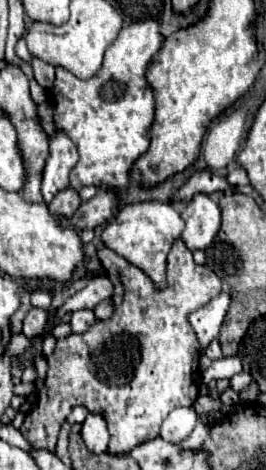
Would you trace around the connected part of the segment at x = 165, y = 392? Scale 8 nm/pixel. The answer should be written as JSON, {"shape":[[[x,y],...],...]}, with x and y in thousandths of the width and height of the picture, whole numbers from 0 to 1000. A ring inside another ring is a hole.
{"shape":[[[665,511],[635,536],[620,617],[583,617],[568,596],[523,570],[492,566],[477,553],[440,545],[402,523],[380,523],[365,532],[365,545],[402,579],[402,591],[425,604],[417,638],[432,647],[432,660],[417,677],[365,681],[357,694],[342,694],[342,702],[214,723],[207,749],[177,762],[177,804],[162,826],[147,826],[139,834],[139,864],[94,885],[94,898],[79,906],[86,928],[139,957],[207,962],[229,902],[248,896],[278,866],[320,864],[335,868],[335,877],[387,881],[410,915],[410,962],[477,966],[515,945],[590,932],[605,898],[650,868],[726,864],[726,855],[741,851],[756,817],[748,762],[763,757],[763,745],[733,702],[711,689],[711,668],[771,651],[793,634],[808,634],[831,621],[823,587],[793,570],[733,562],[718,536],[680,511]]]}

